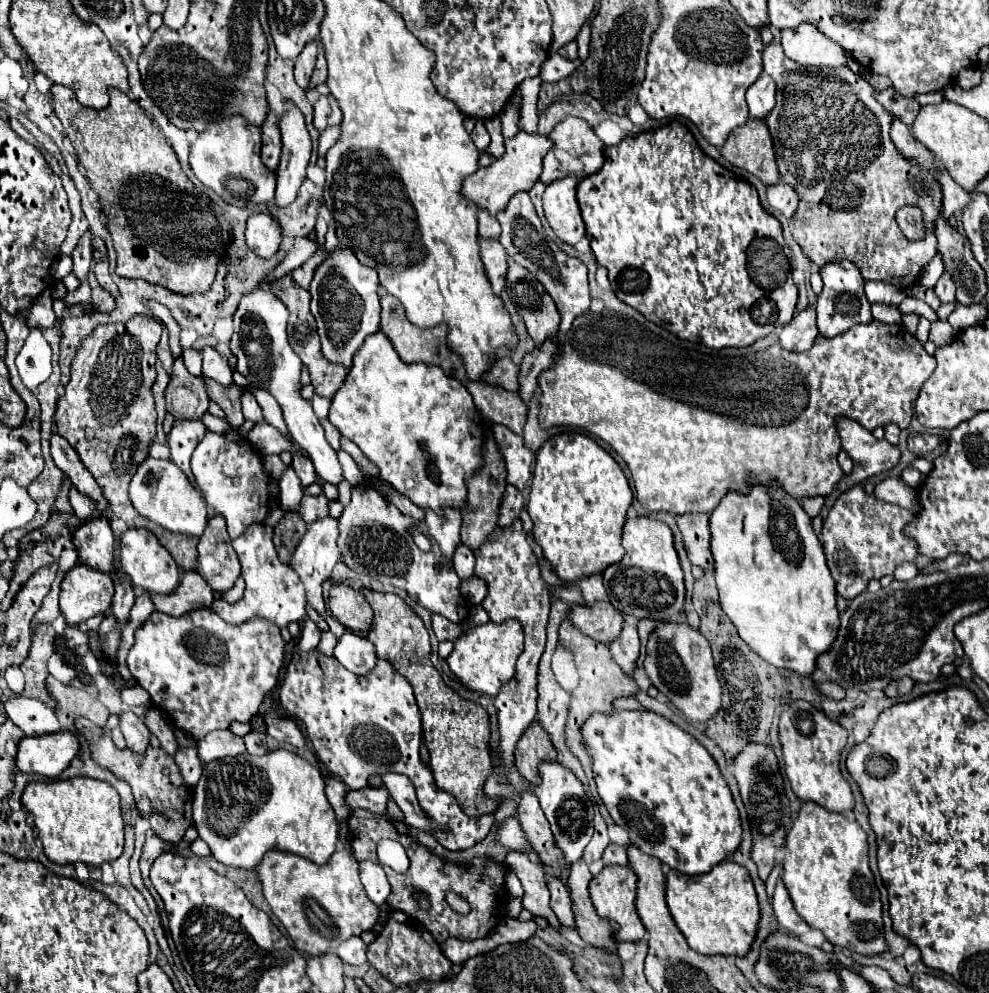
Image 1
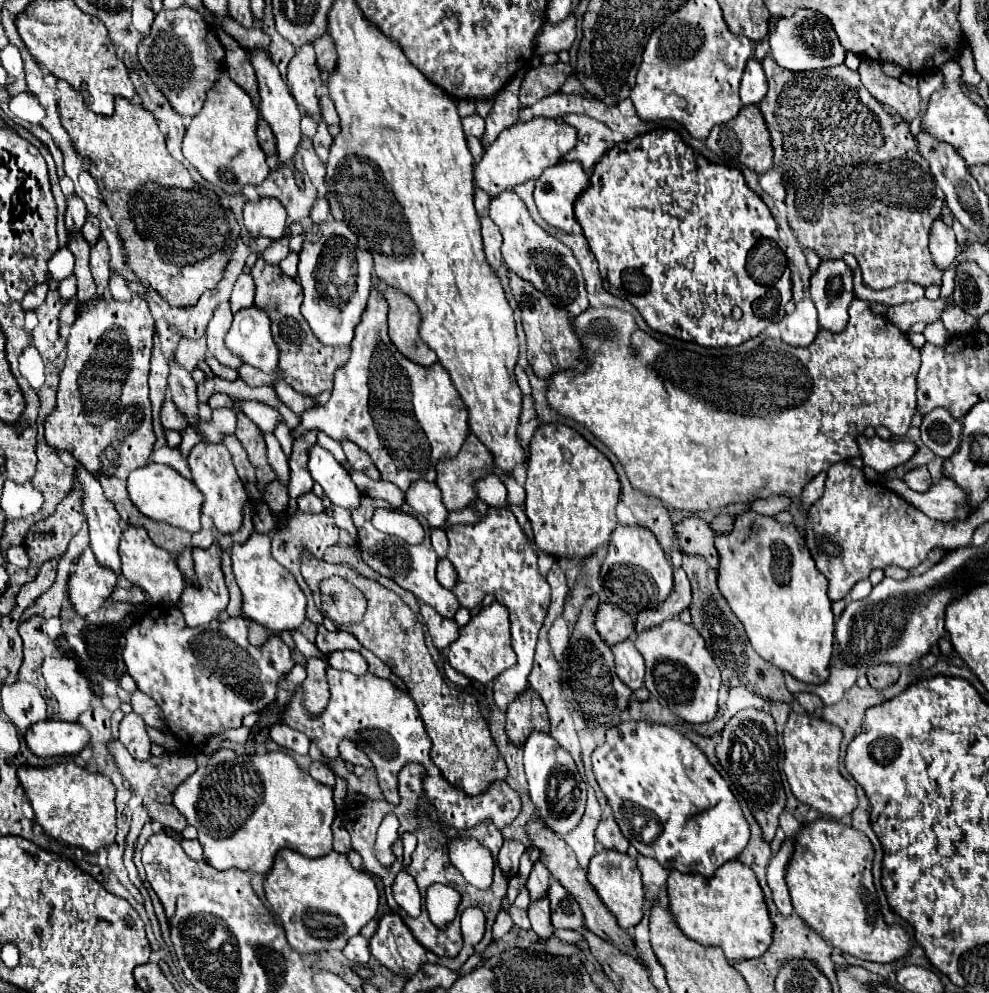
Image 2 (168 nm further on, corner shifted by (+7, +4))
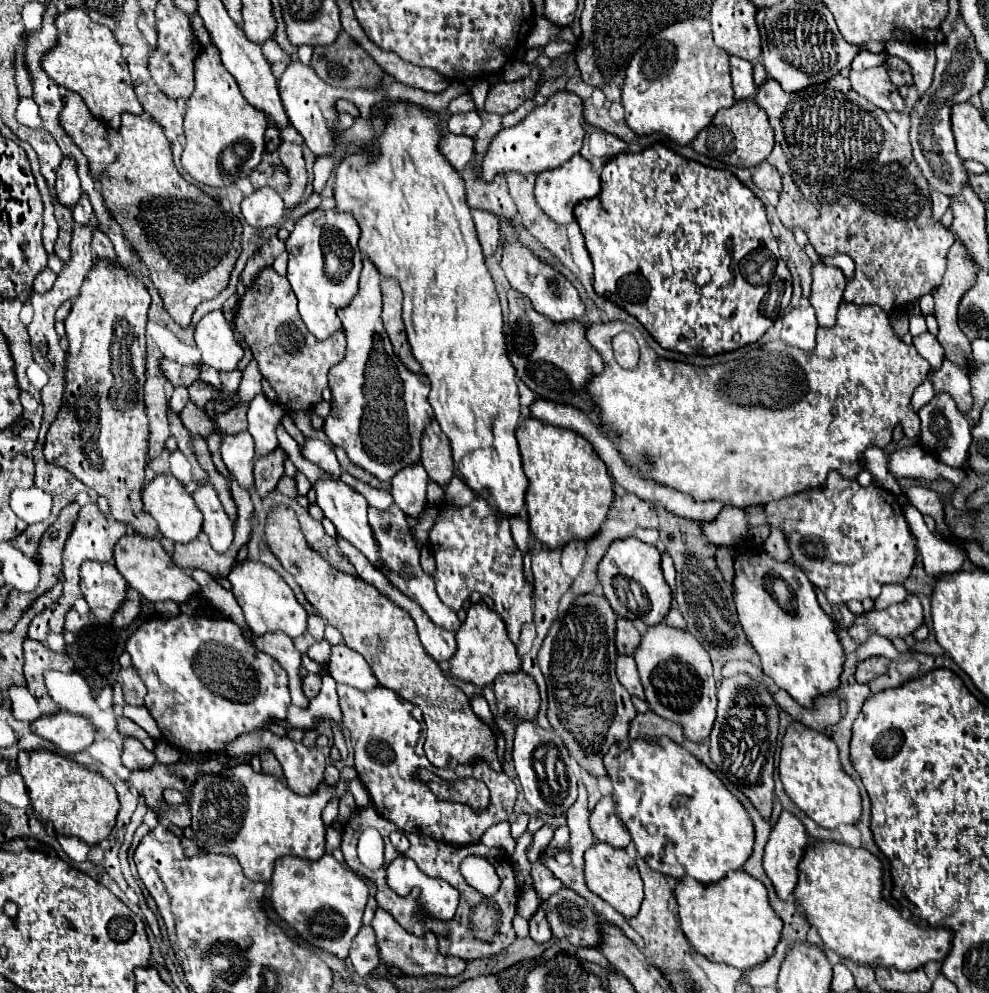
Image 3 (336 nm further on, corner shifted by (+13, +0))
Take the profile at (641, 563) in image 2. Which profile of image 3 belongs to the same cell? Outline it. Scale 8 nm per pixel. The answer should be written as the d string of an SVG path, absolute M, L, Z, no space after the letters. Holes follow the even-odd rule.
M632 536L614 540L598 566L598 578L604 586L604 596L610 600L610 606L622 618L640 618L646 626L652 626L660 624L670 610L672 590L662 576L660 552L652 544L646 544Z

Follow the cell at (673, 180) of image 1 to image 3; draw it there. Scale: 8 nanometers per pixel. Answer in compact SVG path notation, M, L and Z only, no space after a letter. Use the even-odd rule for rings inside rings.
M654 144L638 154L624 152L614 156L604 168L602 168L602 192L594 198L582 200L574 208L574 216L582 228L586 248L594 262L594 290L630 312L648 332L650 336L666 350L682 352L682 354L700 354L700 356L716 356L724 352L734 352L746 344L756 342L778 316L784 316L790 298L792 298L792 276L786 266L786 262L778 254L778 242L770 230L770 222L766 218L766 208L760 198L754 196L744 184L738 184L738 178L732 176L728 170L716 170L702 166L700 162L688 160L664 144Z

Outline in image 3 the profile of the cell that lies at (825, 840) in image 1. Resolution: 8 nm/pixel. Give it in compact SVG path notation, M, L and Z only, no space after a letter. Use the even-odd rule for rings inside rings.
M816 842L806 850L800 862L800 878L794 890L796 902L808 916L810 924L818 928L820 938L826 948L838 952L842 958L848 958L856 964L876 964L876 966L892 966L896 970L916 970L926 962L942 962L952 946L952 930L948 928L932 928L916 924L914 920L906 920L900 912L888 904L882 896L882 862L870 854L866 848L852 848L848 844L836 842Z

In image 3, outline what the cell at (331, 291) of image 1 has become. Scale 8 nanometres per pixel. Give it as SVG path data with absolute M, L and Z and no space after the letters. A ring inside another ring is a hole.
M316 208L296 220L296 228L286 240L286 278L290 280L290 286L298 298L298 310L304 324L318 340L326 340L342 328L338 308L346 306L358 292L358 276L362 270L358 236L360 230L350 212Z

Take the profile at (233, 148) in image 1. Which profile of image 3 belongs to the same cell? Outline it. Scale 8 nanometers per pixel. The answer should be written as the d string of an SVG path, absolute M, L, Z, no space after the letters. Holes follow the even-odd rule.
M214 44L202 46L202 52L194 60L194 78L196 88L192 96L186 100L186 114L184 114L184 134L186 134L186 146L182 152L182 166L186 172L196 178L198 182L204 182L208 186L228 186L234 184L240 176L248 176L260 162L266 146L264 146L264 132L268 128L268 116L246 102L246 98L240 94L240 88L232 74L222 66L220 52Z

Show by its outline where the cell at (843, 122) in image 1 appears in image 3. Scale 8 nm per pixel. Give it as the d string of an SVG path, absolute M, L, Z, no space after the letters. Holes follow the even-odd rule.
M840 74L794 94L784 92L776 80L768 78L756 90L756 102L766 110L776 132L776 144L768 160L782 176L778 218L786 228L802 228L820 256L848 254L854 260L856 270L854 278L846 282L844 300L860 306L876 304L892 314L920 296L932 294L946 272L946 254L954 244L954 234L932 218L930 186L912 158L908 114L894 112L896 120L892 122L882 108L858 96L850 80Z

